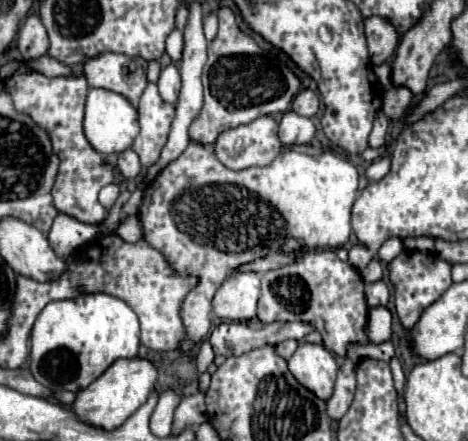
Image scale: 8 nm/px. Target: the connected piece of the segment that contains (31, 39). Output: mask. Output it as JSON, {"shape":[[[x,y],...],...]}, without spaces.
{"shape":[[[28,16],[18,34],[18,50],[24,60],[36,60],[48,54],[48,34],[38,16]]]}

